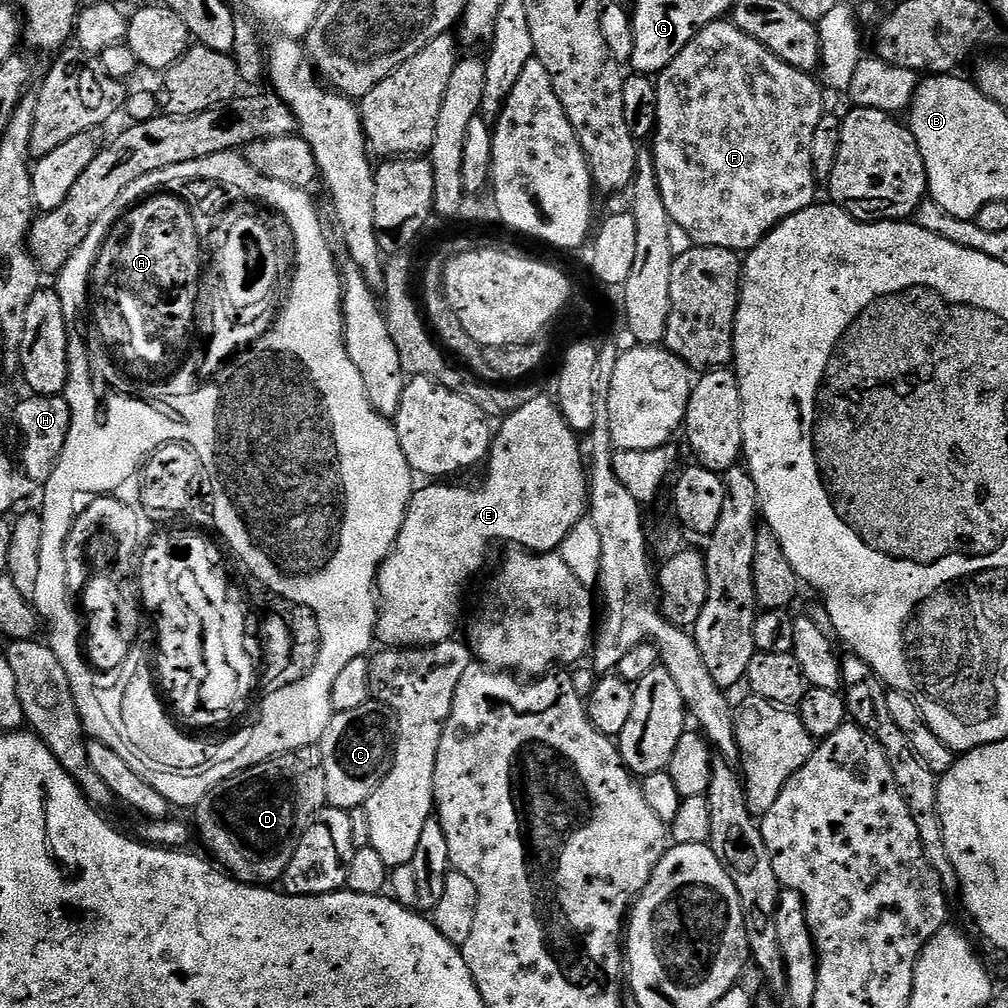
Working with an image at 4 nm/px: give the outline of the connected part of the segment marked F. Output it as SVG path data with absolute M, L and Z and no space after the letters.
M727 19L718 20L715 24L708 24L698 33L655 77L656 93L658 94L658 114L656 115L656 131L650 140L650 151L654 158L658 186L662 190L662 202L666 202L666 210L670 214L673 225L680 228L689 236L693 245L705 248L706 246L722 246L731 252L747 254L752 251L766 234L770 234L786 218L798 214L802 210L817 203L816 187L818 181L814 174L814 166L810 162L810 146L814 142L814 130L818 122L826 114L824 96L821 85L812 81L813 77L806 72L800 72L794 66L788 65L780 57L758 43L750 34L738 30L736 25Z

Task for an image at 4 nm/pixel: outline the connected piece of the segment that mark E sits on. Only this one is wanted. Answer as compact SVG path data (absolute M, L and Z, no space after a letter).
M536 396L533 400L525 402L521 408L516 408L508 417L505 415L499 421L492 437L492 448L488 451L486 467L488 473L484 476L484 481L477 488L463 488L456 482L428 482L425 488L417 487L412 493L408 503L408 513L404 516L402 530L396 539L396 545L388 553L380 564L380 570L376 573L376 590L378 593L378 615L376 617L376 635L375 639L380 640L381 645L388 648L428 648L431 644L441 644L447 640L453 639L457 635L456 623L460 620L460 603L464 600L464 587L479 574L484 568L484 563L488 560L488 547L495 540L505 540L506 543L512 544L517 549L526 552L556 552L560 544L574 530L577 522L585 519L586 509L588 507L588 485L590 483L589 473L586 471L586 460L580 457L580 444L577 433L572 431L570 426L564 420L559 408L556 406L555 399L544 396Z

